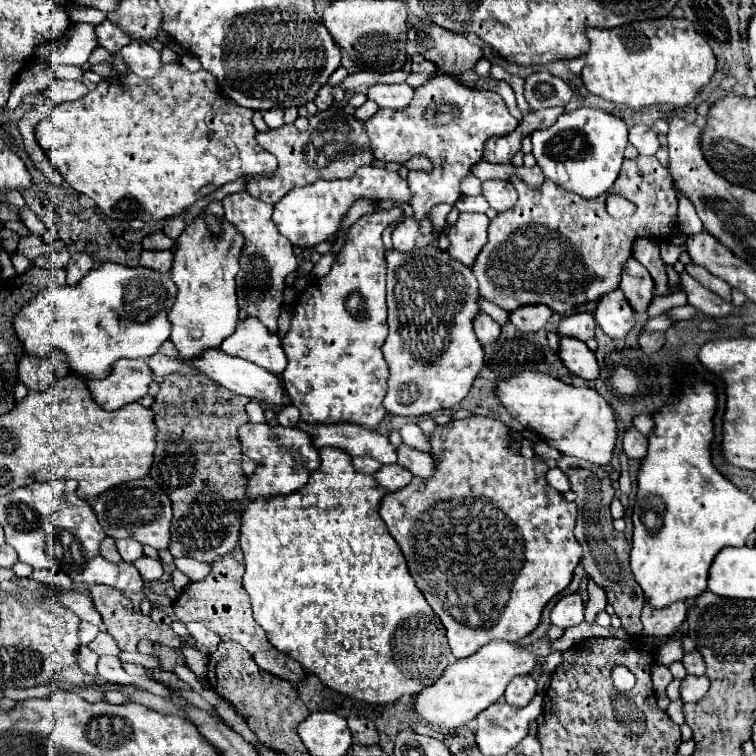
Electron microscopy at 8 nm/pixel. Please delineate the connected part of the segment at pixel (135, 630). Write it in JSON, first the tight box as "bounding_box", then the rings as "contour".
{"bounding_box":[89,585,173,651],"contour":[[[93,585],[89,591],[91,591],[91,599],[93,599],[97,611],[103,617],[107,633],[111,633],[111,637],[117,641],[121,651],[131,651],[131,647],[137,647],[137,641],[143,637],[149,641],[173,647],[173,629],[167,625],[159,625],[159,623],[151,621],[143,613],[135,613],[131,599],[127,599],[121,591],[115,591],[113,587],[103,587],[103,585]]]}

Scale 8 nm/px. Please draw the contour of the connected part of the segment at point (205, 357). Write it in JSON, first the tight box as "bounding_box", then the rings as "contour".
{"bounding_box":[185,351,283,403],"contour":[[[203,351],[203,355],[195,361],[185,361],[191,369],[195,369],[197,373],[201,375],[207,375],[211,381],[219,383],[221,387],[237,393],[237,395],[247,395],[251,399],[261,399],[261,401],[269,401],[269,403],[283,403],[283,391],[279,387],[279,381],[273,373],[269,373],[267,369],[251,363],[251,361],[245,361],[245,359],[239,359],[239,357],[231,357],[223,351]]]}

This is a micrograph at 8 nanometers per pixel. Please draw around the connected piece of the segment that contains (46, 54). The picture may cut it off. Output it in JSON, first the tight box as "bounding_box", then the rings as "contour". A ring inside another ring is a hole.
{"bounding_box":[35,23,95,65],"contour":[[[73,23],[57,43],[45,43],[35,49],[37,61],[47,63],[65,63],[65,65],[83,65],[87,63],[95,43],[95,25]]]}

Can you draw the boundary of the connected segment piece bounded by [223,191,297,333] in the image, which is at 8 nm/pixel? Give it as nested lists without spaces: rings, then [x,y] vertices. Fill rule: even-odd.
[[[233,193],[223,199],[225,219],[245,235],[245,249],[241,253],[241,269],[237,273],[237,305],[247,317],[259,319],[271,333],[277,333],[277,317],[281,313],[285,279],[297,269],[293,245],[283,237],[271,221],[273,205],[253,199],[249,193]]]

